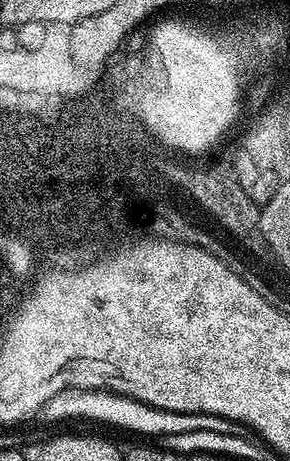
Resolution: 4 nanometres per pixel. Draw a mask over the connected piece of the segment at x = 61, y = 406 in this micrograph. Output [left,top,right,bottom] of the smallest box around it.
[41,389,239,437]

